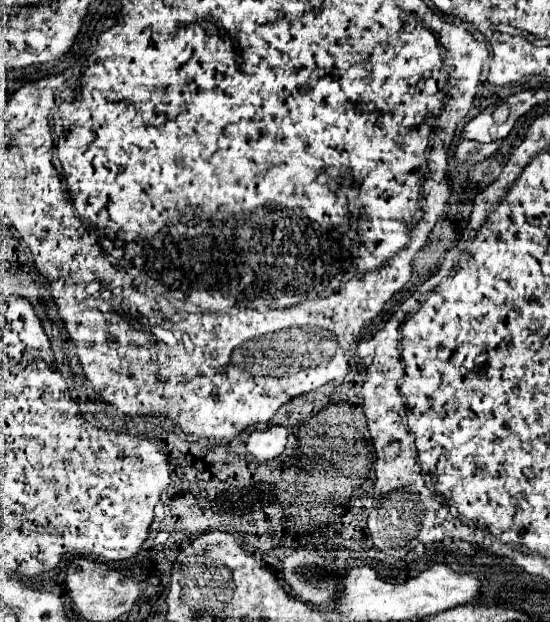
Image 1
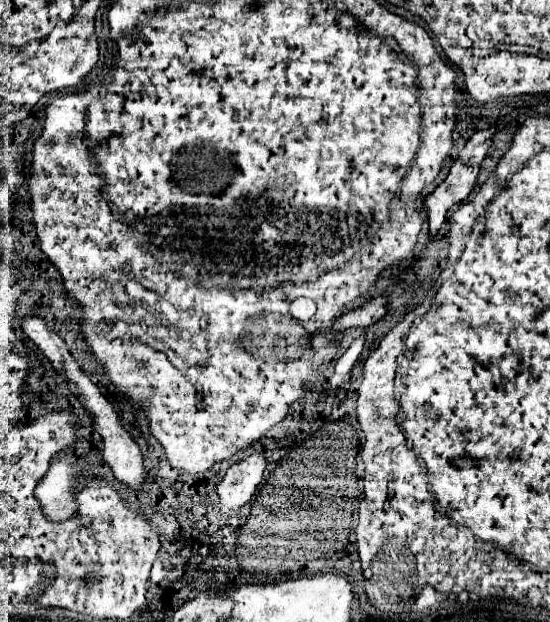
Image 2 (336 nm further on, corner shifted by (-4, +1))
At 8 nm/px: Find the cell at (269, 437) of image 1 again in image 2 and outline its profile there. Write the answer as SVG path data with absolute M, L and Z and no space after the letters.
M249 452L247 458L243 458L241 462L235 462L227 470L223 482L217 486L219 510L231 512L245 506L255 494L263 478L265 466L267 466L265 456L259 452Z

